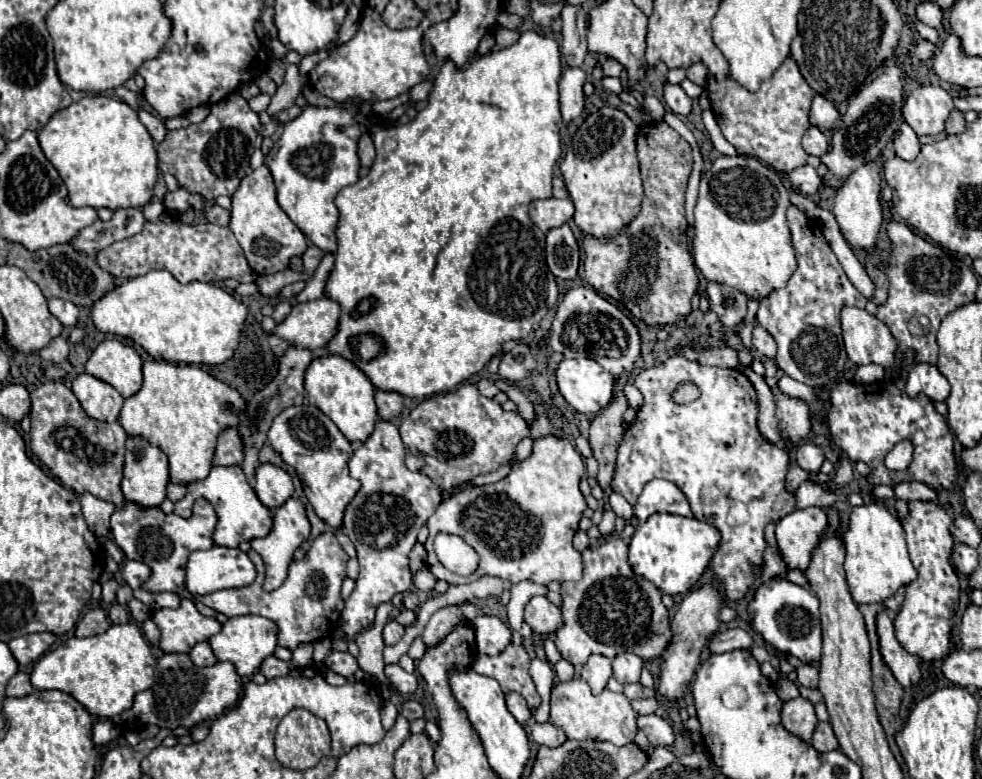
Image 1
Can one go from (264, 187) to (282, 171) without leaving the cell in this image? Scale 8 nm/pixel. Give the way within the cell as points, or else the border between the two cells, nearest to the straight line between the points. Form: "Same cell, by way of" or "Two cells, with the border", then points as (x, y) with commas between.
Two cells, with the border (266, 162), (276, 185), (280, 208), (288, 214), (290, 220), (300, 230), (304, 231), (310, 242)

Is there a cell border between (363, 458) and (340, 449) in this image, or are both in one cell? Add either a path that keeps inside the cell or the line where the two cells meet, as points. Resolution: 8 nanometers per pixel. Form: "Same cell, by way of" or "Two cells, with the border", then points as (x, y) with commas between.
Two cells, with the border (342, 527), (344, 512), (352, 498), (356, 496), (361, 488), (361, 482), (349, 475), (348, 464), (353, 456), (355, 446)

